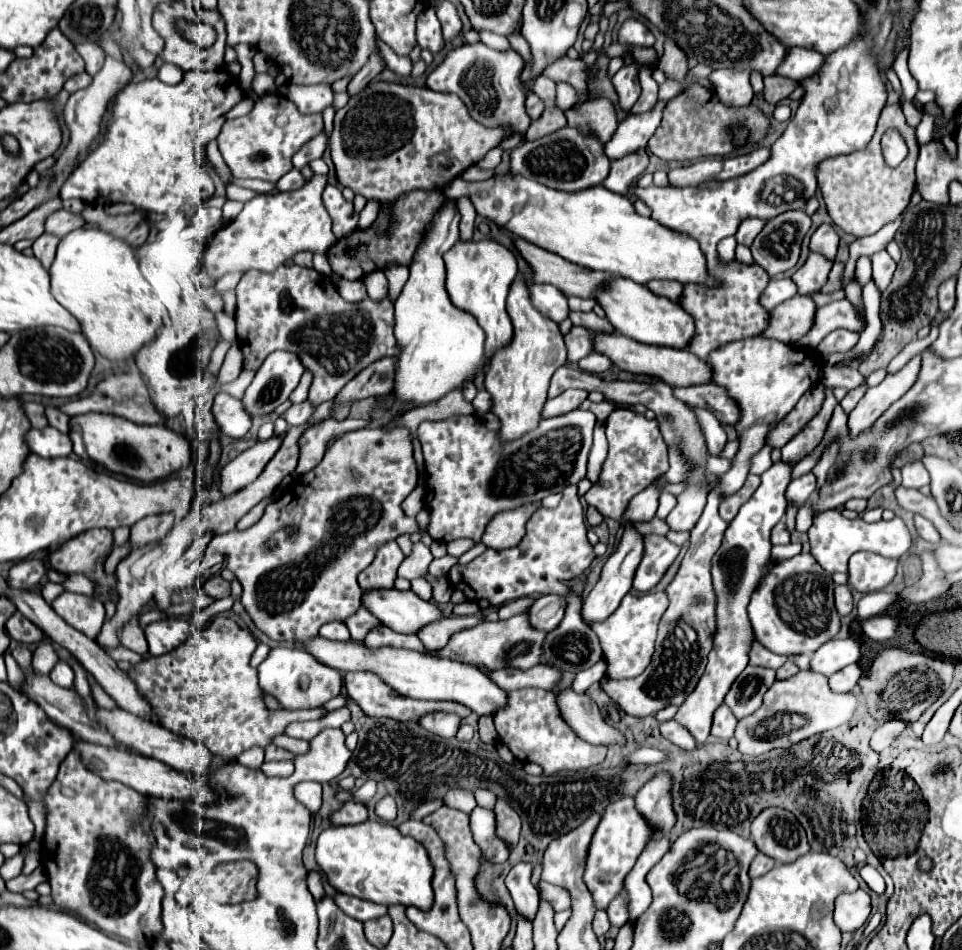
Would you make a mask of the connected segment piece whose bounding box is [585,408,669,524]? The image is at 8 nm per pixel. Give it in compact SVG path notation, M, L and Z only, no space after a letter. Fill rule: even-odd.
M615 408L611 412L611 416L607 418L607 440L609 456L603 462L597 484L593 484L593 488L585 494L585 500L591 502L603 516L613 518L621 524L631 498L669 470L667 448L657 428L657 422L647 420L645 416L629 408Z

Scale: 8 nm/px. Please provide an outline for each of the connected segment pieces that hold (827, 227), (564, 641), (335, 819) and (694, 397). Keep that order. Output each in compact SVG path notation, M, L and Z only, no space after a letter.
M823 224L815 230L815 234L811 236L811 244L809 248L815 252L821 252L827 258L835 258L837 252L837 244L839 244L839 236L833 228L833 224Z
M573 594L571 598L567 598L567 610L565 610L565 616L563 616L563 622L547 632L547 638L543 642L543 654L541 654L541 664L549 664L549 666L555 666L559 668L561 672L581 672L581 670L587 670L591 668L595 662L601 660L603 656L603 650L599 646L599 638L597 634L583 622L581 618L581 606L583 606L583 596L577 596Z
M347 802L339 812L335 812L331 816L333 824L361 824L363 820L367 820L367 808L363 804L353 804Z
M717 384L673 388L673 394L689 406L711 410L711 414L715 414L715 418L719 418L721 424L735 424L739 418L739 408Z

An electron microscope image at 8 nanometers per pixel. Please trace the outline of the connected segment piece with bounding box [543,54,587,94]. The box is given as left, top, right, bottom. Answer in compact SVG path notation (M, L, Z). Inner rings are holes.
M567 54L563 58L557 58L543 70L543 76L559 82L569 82L573 88L577 88L581 94L587 90L587 76L585 76L585 64L581 60L571 60Z

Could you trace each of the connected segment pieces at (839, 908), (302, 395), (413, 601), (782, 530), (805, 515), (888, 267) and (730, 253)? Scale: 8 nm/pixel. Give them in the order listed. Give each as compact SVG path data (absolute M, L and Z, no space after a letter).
M863 890L841 894L835 900L835 924L841 932L859 930L871 914L871 898Z
M305 372L303 376L301 376L301 382L299 382L299 386L291 392L291 402L293 404L299 404L299 402L303 402L303 400L307 400L307 390L309 390L309 384L311 384L311 372Z
M397 588L369 590L363 594L361 602L385 626L389 626L397 632L403 632L403 634L415 634L423 626L445 618L439 604L435 604L431 600L421 600L411 590L409 592L401 592Z
M783 520L773 528L773 532L771 532L771 542L773 542L773 544L787 544L787 542L789 542L789 532L787 532Z
M803 504L801 508L799 508L799 514L797 514L797 532L807 532L809 530L809 526L811 526L811 520L813 520L813 514L811 514L811 510L807 508L807 504Z
M881 250L881 252L873 254L871 256L871 264L873 264L873 282L879 288L879 292L883 292L889 286L893 274L895 274L895 266L897 264L887 254L887 250Z
M731 236L731 238L721 240L721 242L719 242L719 246L717 246L721 260L725 260L725 262L733 260L733 258L735 258L735 246L737 246L737 240L735 240L733 236Z

